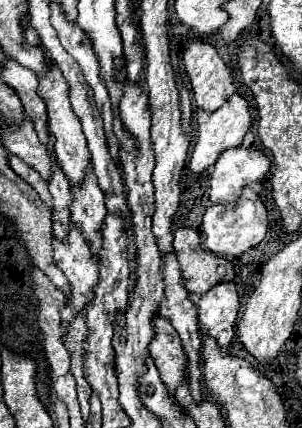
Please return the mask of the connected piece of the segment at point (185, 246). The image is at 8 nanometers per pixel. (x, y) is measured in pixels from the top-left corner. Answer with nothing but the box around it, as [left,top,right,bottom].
[173,229,235,293]

